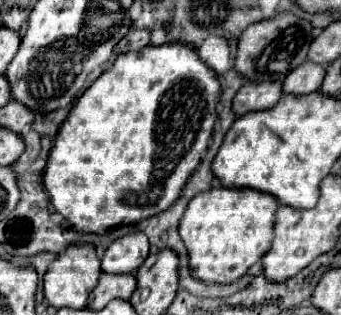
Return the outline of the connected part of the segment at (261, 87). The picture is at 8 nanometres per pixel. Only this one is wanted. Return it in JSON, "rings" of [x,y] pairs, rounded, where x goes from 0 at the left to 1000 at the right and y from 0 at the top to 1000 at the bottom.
{"rings":[[[716,260],[680,324],[680,349],[692,368],[733,349],[780,349],[809,337],[827,305],[827,260]]]}

